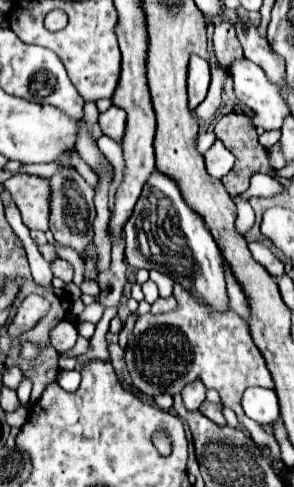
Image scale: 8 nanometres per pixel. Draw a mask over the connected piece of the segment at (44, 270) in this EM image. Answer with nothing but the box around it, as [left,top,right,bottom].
[24,243,52,285]

